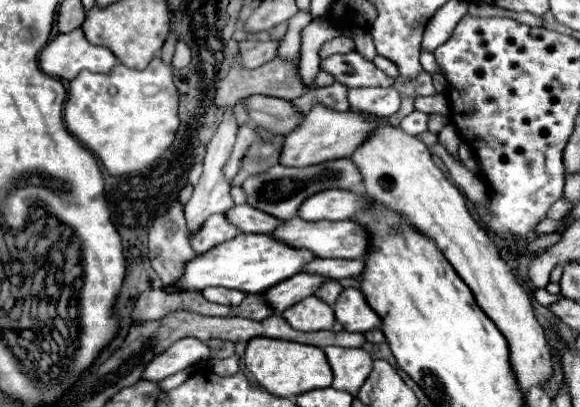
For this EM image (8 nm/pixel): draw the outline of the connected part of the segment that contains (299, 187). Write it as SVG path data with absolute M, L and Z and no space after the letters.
M350 157L344 159L334 159L334 161L324 161L318 165L308 165L308 167L284 167L284 165L276 165L270 167L268 171L260 173L260 175L252 175L242 183L242 189L248 195L248 205L266 211L282 221L292 219L298 215L300 205L326 189L352 189L356 185L362 183L362 173L356 167L356 163Z

